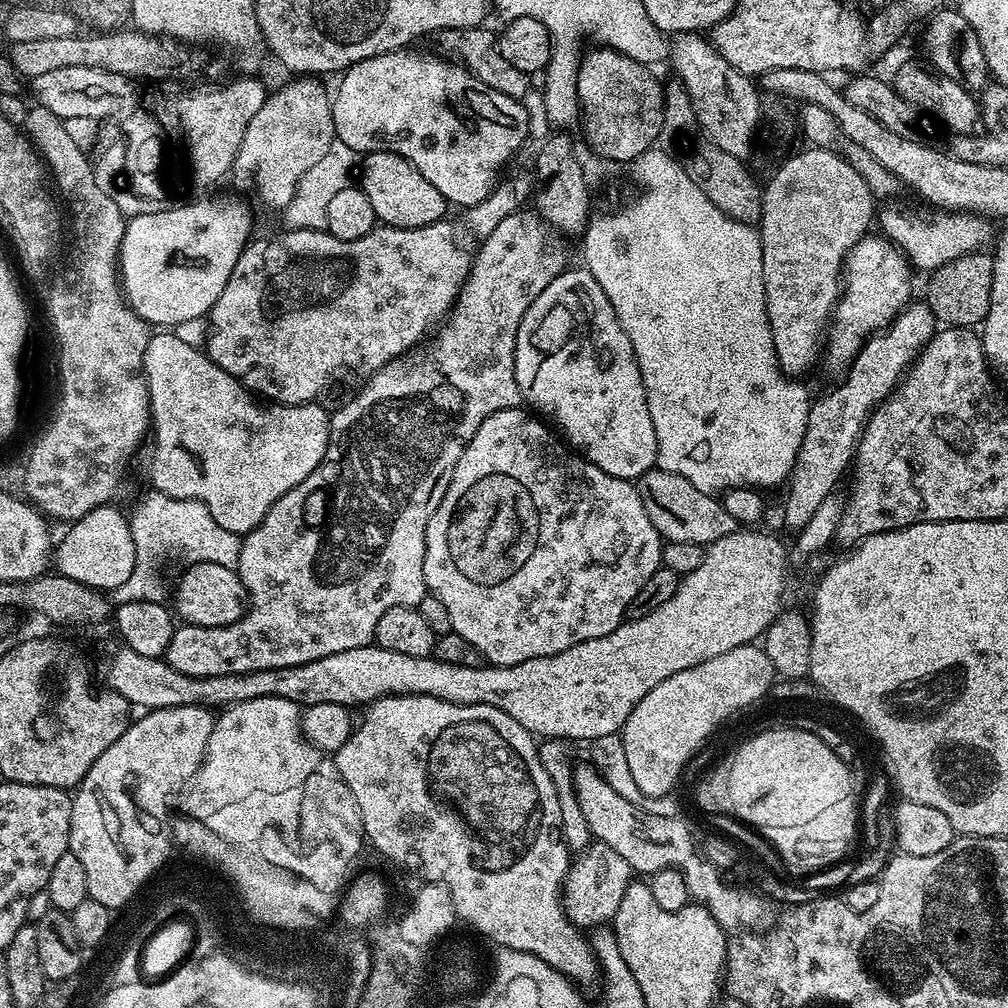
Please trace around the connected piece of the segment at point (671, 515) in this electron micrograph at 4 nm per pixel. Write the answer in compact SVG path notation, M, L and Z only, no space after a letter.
M657 466L640 476L638 487L642 506L646 506L646 514L650 514L654 530L658 530L665 541L698 542L707 546L737 531L738 525L730 514L726 514L723 503L713 493L690 486L682 474L670 474L670 470Z

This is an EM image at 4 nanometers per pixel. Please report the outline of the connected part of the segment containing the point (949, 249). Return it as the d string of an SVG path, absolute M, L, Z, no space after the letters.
M896 202L889 203L889 208L884 208L881 212L879 209L879 231L907 256L908 263L913 269L921 268L924 274L931 274L946 262L954 262L954 258L962 258L993 243L993 221L989 217L977 216L974 212L943 210L928 210L928 213L923 216L912 208L899 208L894 203Z

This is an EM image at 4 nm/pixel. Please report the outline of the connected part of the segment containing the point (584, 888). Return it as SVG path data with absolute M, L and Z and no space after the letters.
M593 842L571 861L562 889L564 912L581 930L589 930L595 924L607 925L616 915L622 894L626 894L633 879L634 873L626 858L619 856L615 850L610 850L610 846Z

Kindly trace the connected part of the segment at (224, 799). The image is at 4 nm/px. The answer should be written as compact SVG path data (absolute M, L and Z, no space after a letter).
M277 696L229 704L216 716L216 727L210 734L204 761L192 776L192 792L188 792L188 804L184 804L184 808L196 812L196 816L208 816L208 812L216 812L220 804L228 804L228 800L236 800L236 796L244 796L244 792L252 792L252 788L288 788L292 780L300 780L300 776L309 774L317 765L321 751L301 732L301 711L301 705Z

